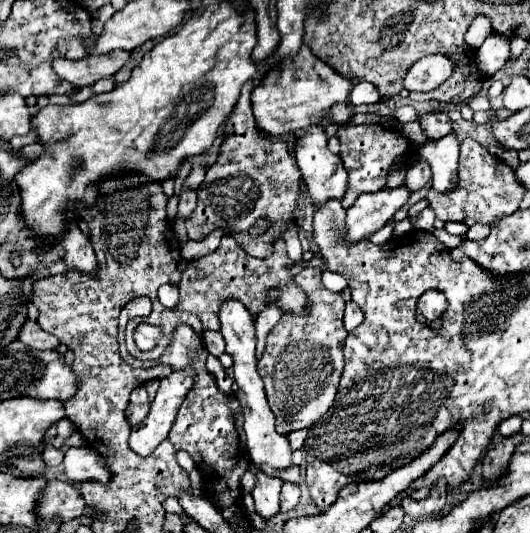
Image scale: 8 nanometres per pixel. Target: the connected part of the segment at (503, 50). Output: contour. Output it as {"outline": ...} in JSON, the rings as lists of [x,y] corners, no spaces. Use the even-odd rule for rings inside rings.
{"outline":[[[492,33],[476,51],[476,63],[480,73],[492,77],[496,71],[504,67],[504,63],[508,61],[508,53],[510,41],[504,41],[504,37],[496,37],[496,33]]]}

